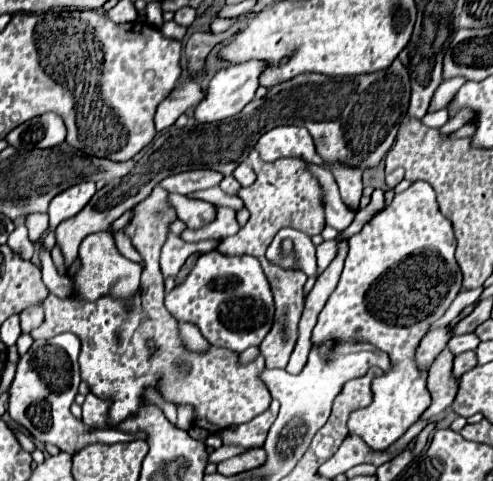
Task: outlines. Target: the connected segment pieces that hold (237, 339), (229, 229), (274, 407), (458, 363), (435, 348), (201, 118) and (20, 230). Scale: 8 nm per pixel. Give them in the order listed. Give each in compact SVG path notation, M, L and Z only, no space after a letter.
M218 250L206 252L196 260L186 282L176 286L176 290L166 296L166 308L176 320L198 324L200 332L208 338L212 346L222 346L232 352L244 352L250 346L260 346L262 338L270 332L274 320L274 298L260 260L256 260L254 256L224 256Z
M218 206L218 216L214 222L210 222L204 228L198 230L184 230L182 232L182 240L186 242L200 242L200 240L222 240L222 236L230 236L236 234L240 230L238 222L236 222L236 212L232 208L224 208Z
M272 400L270 408L264 414L256 416L248 424L240 424L236 428L222 430L218 436L222 438L224 444L234 444L234 446L242 446L242 448L262 446L264 444L264 438L266 438L266 434L270 430L270 426L272 426L272 422L278 416L278 408L280 408L280 402L278 400Z
M474 352L458 354L458 356L454 358L454 370L452 370L452 374L454 374L456 378L460 378L464 372L472 370L474 366L476 366L476 354L474 354Z
M448 328L430 330L416 348L416 366L420 366L422 370L428 370L430 364L436 360L436 356L446 348L448 340L450 340Z
M250 60L250 62L230 64L230 66L222 68L212 78L212 82L206 90L206 98L196 108L196 112L194 112L196 120L198 122L216 122L216 120L224 120L228 116L242 112L242 108L254 98L258 86L260 86L260 72L264 72L264 68L266 68L266 64L262 60Z
M20 222L20 224L14 228L14 232L8 236L8 246L10 246L16 254L20 254L22 258L26 258L26 260L32 258L34 246L32 246L32 242L30 242L30 238L28 238L28 230L26 230L26 226L24 226L22 222Z

